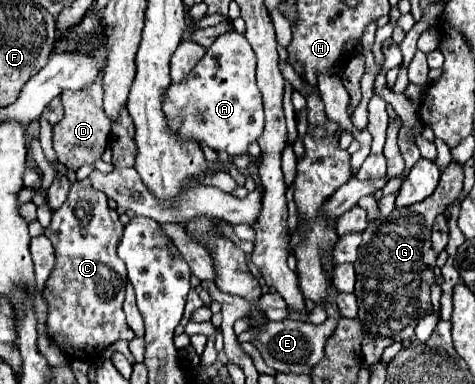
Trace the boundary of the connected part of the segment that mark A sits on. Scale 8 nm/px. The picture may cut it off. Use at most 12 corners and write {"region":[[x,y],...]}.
{"region":[[244,34],[214,40],[162,108],[180,142],[248,154],[264,130]]}

